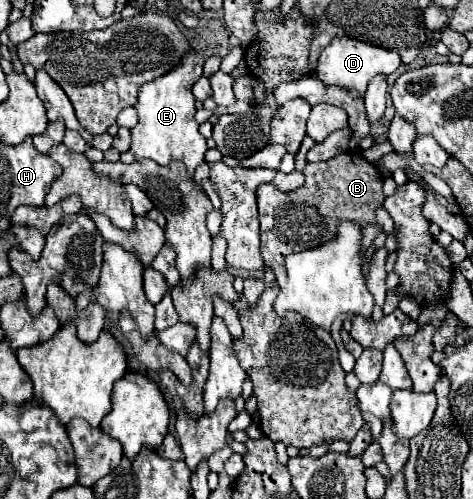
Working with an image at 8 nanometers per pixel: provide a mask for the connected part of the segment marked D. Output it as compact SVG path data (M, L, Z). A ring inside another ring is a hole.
M337 36L337 38L331 40L329 46L325 46L321 50L315 74L325 86L333 86L335 84L335 86L343 86L343 88L357 90L357 92L363 94L367 84L369 84L369 80L373 76L377 76L375 70L393 74L399 66L401 66L401 58L393 50L377 48L373 44L365 44L361 40L353 40L353 38L347 38L347 36Z

